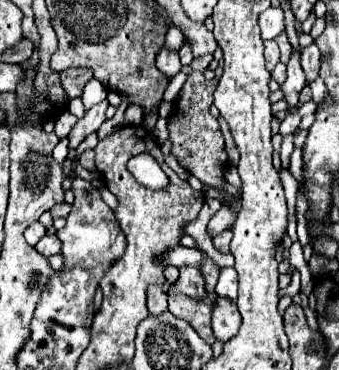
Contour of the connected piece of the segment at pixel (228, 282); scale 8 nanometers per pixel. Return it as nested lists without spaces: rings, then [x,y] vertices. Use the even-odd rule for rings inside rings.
[[[223,267],[219,273],[219,281],[215,287],[215,293],[227,299],[237,299],[237,287],[239,287],[239,275],[235,267]]]

